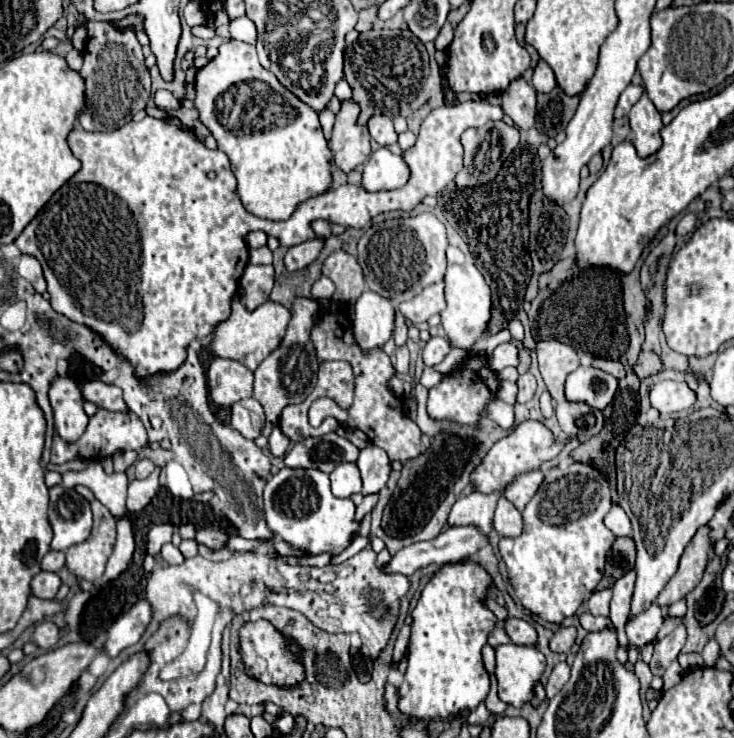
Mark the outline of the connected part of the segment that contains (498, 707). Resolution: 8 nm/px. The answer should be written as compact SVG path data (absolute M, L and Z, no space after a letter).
M490 674L490 680L492 680L492 686L490 686L490 692L488 692L488 696L486 696L486 700L484 700L484 704L486 704L486 708L488 708L488 712L504 712L506 710L506 702L502 702L500 698L498 698L498 692L496 692L496 680L494 680L494 676Z

